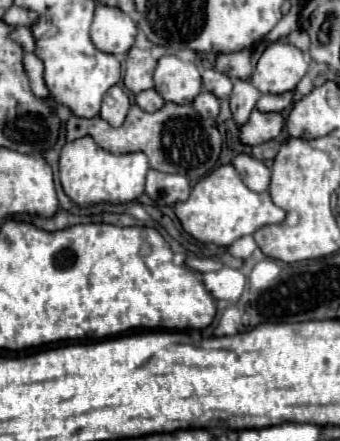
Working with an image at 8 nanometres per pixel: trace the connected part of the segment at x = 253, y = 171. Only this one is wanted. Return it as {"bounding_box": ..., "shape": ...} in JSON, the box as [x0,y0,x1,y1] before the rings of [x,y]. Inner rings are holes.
{"bounding_box":[232,153,272,193],"shape":[[[240,153],[232,163],[234,163],[236,171],[240,173],[244,185],[248,185],[248,189],[252,189],[256,193],[262,193],[268,189],[272,173],[262,161],[256,161],[252,155]]]}

